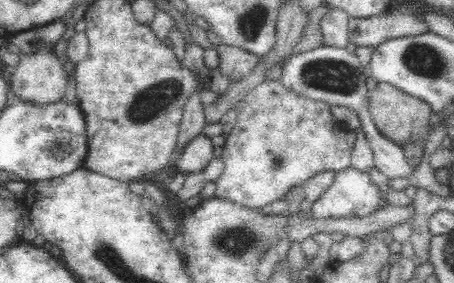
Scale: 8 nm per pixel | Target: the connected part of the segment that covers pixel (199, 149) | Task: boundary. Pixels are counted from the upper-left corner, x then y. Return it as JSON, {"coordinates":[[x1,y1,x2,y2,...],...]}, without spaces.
{"coordinates":[[204,134,194,137,180,153,180,157,173,159,171,168,184,175,197,173,205,169,207,163,215,157,212,140]]}

